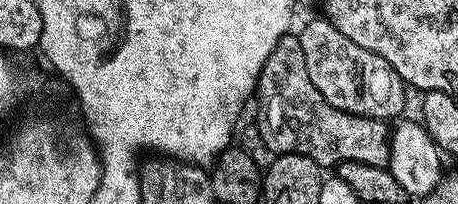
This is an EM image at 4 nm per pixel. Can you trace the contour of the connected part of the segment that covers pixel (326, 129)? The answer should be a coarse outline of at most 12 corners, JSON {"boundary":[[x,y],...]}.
{"boundary":[[285,35],[256,81],[258,136],[321,167],[384,167],[379,120],[314,87],[299,36]]}

